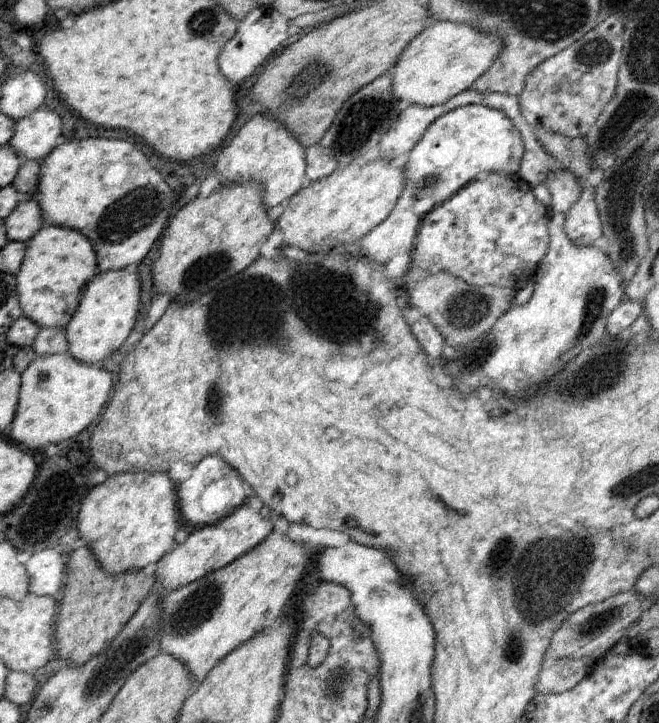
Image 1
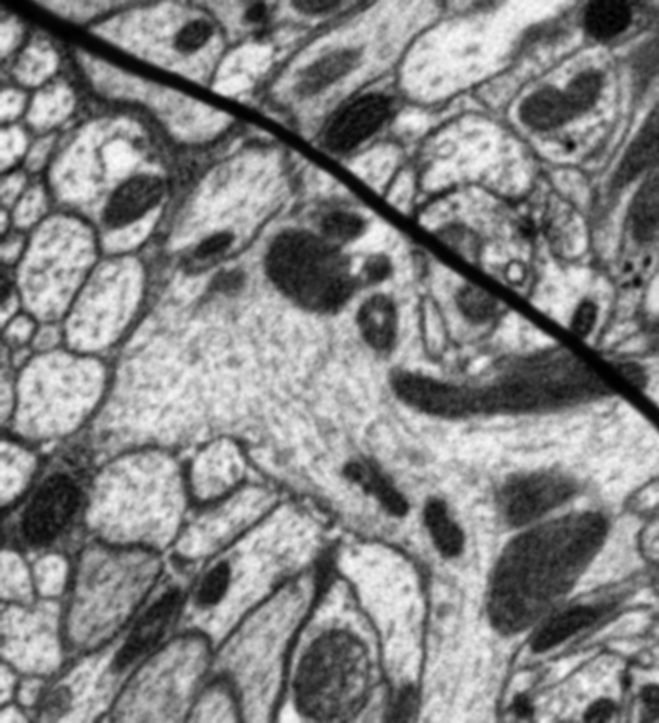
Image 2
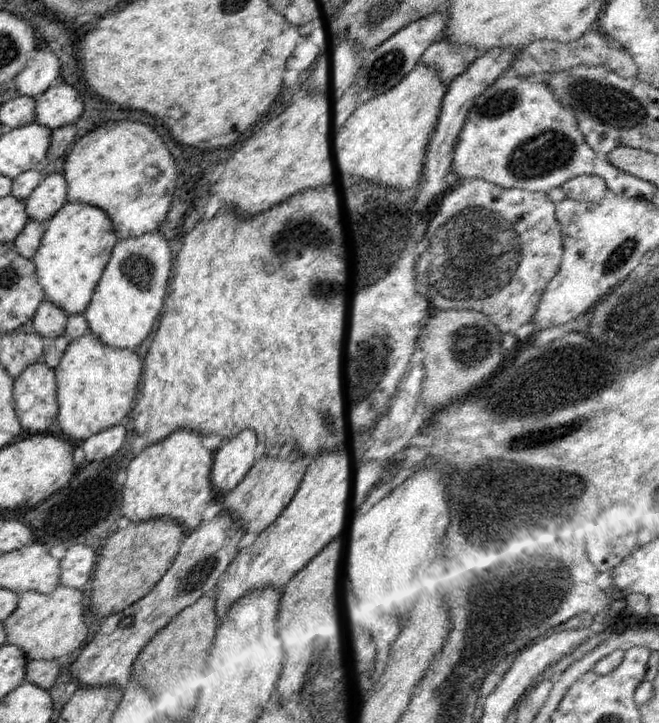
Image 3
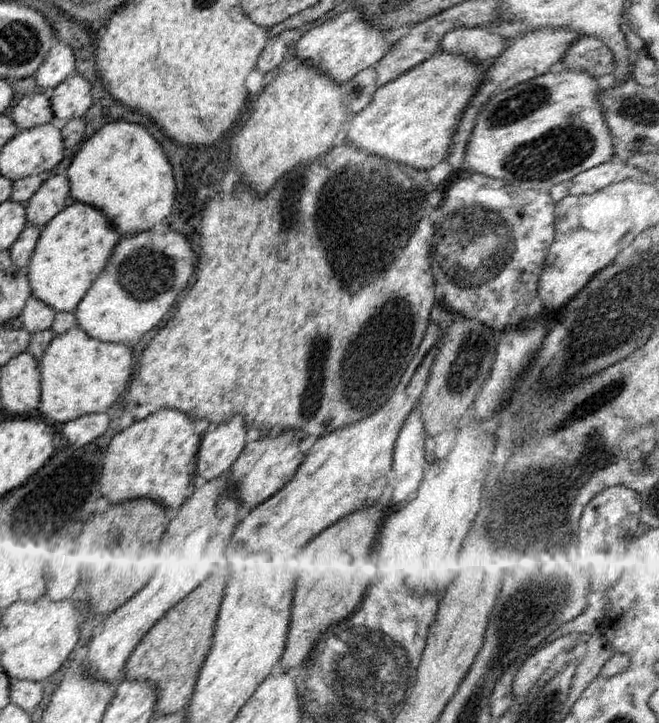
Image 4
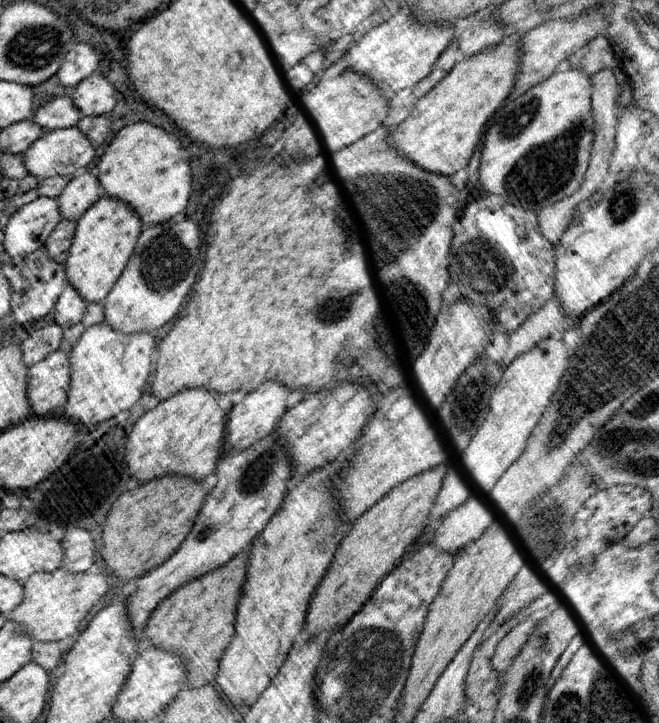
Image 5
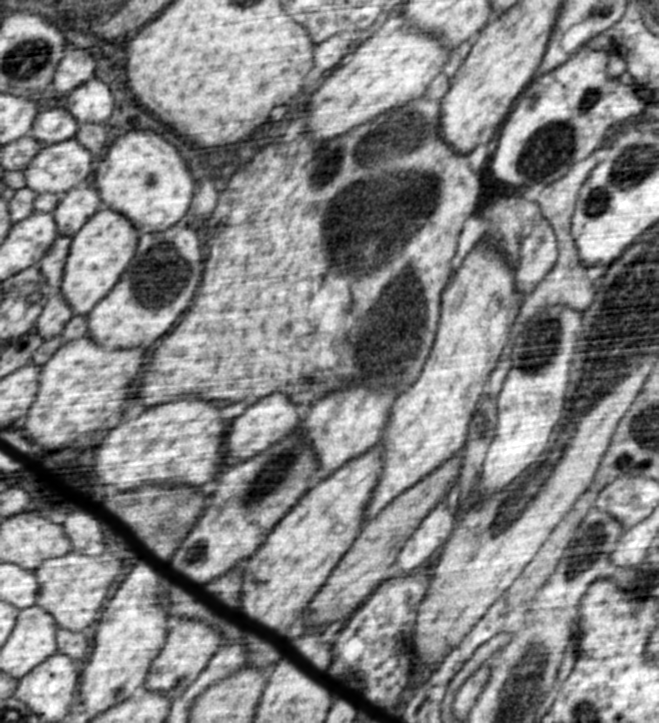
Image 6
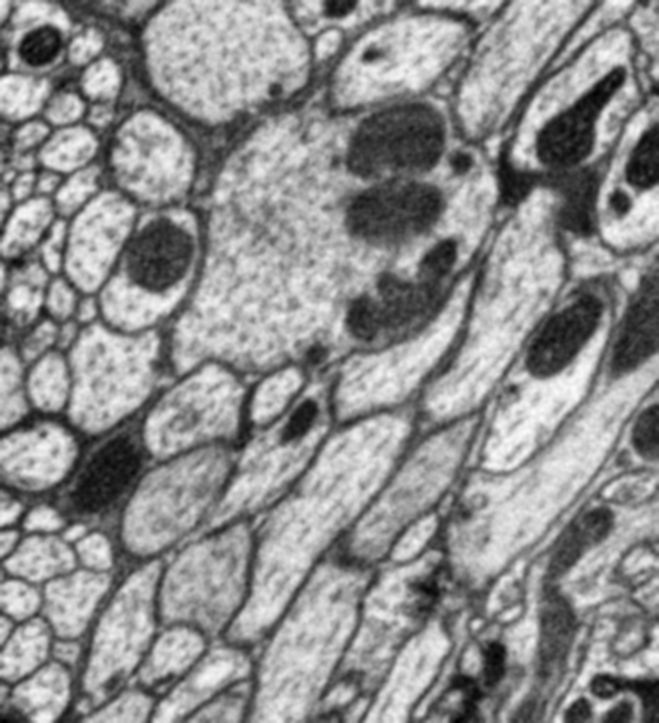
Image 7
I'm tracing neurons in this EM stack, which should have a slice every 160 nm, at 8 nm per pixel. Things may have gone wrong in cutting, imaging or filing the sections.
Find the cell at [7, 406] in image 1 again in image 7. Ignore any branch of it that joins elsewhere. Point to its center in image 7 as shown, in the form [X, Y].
[48, 385]

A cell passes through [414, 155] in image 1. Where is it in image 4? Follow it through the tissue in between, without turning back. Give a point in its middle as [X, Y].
[542, 134]

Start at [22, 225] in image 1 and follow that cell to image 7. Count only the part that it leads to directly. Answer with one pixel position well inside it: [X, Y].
[78, 188]

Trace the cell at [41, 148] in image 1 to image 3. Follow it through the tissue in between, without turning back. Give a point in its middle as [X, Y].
[61, 106]

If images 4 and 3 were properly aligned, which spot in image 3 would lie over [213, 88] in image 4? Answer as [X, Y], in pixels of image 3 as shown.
[246, 91]

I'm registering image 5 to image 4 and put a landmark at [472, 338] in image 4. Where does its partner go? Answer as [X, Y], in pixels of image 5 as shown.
[482, 353]

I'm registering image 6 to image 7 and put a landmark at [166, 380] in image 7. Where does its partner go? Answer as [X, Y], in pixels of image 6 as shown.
[152, 393]

